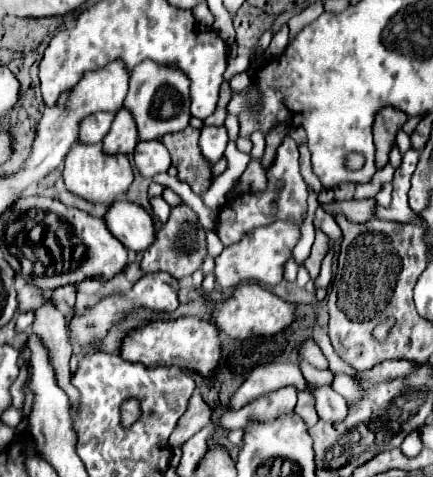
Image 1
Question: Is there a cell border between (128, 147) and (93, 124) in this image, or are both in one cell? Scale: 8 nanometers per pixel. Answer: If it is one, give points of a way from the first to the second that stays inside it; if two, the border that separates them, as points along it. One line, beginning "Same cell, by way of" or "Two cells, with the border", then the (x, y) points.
Two cells, with the border (102, 142), (102, 139), (104, 139), (104, 137), (108, 134), (108, 131), (111, 129), (112, 123), (114, 122), (117, 112)

